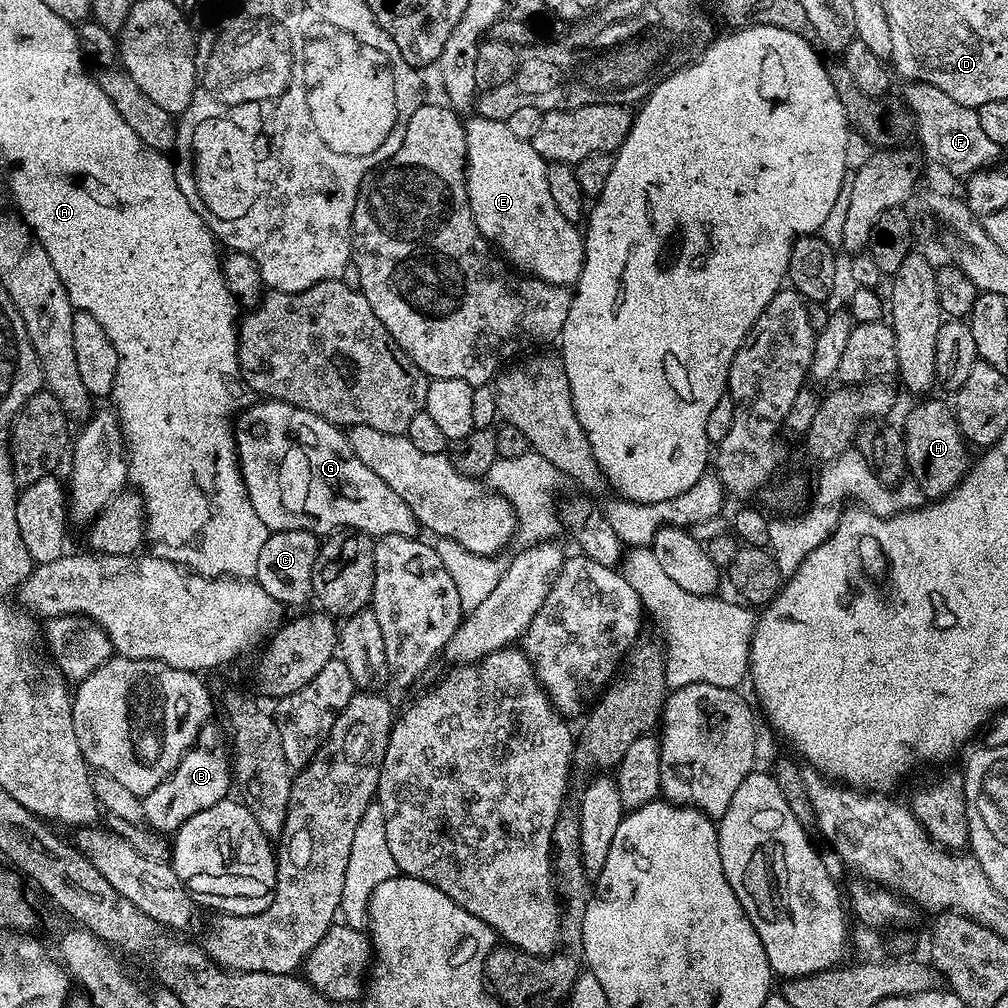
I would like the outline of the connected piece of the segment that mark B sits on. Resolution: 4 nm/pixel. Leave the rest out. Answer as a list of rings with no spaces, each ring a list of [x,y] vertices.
[[[209,722],[200,729],[195,744],[180,759],[176,769],[141,799],[143,821],[155,831],[161,834],[175,833],[186,822],[186,818],[192,818],[198,810],[206,810],[229,799],[230,789],[234,784],[234,772],[230,767],[230,752],[226,747],[225,737],[224,740],[220,737],[214,724]]]

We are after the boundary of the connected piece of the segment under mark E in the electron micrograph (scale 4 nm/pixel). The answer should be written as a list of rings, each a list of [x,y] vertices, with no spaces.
[[[478,114],[472,116],[465,121],[468,160],[465,176],[468,204],[471,206],[476,228],[519,271],[554,285],[575,285],[585,260],[583,233],[573,221],[562,214],[562,210],[551,197],[548,162],[534,150],[531,141],[515,137],[507,121],[482,119]]]

